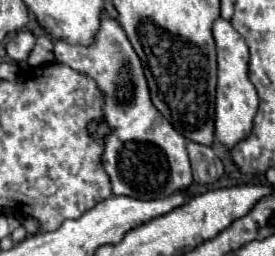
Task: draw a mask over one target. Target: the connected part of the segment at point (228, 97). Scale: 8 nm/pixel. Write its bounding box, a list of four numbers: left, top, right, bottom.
[212,17,258,149]

